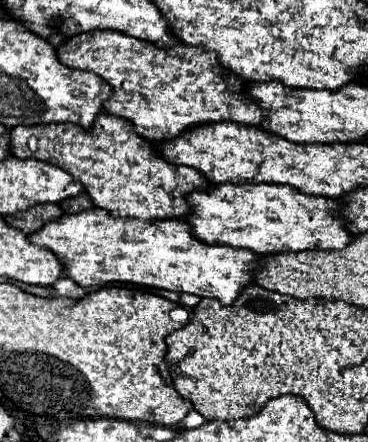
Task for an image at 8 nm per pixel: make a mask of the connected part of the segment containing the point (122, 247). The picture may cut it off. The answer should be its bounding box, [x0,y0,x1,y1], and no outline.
[28,209,258,305]

